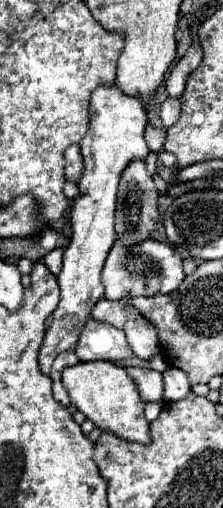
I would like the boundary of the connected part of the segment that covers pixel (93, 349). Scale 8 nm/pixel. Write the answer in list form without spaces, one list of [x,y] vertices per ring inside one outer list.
[[[89,319],[77,341],[77,357],[80,361],[127,361],[133,359],[131,347],[121,329],[115,329],[107,323]]]

